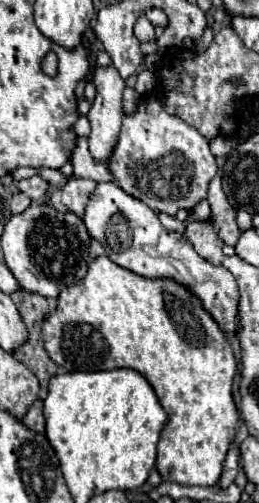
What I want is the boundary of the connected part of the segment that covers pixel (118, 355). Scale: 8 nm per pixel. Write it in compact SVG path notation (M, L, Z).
M98 257L90 263L84 281L78 281L60 293L58 309L44 321L42 331L48 355L66 371L130 367L148 379L160 405L168 413L168 423L162 431L156 457L156 469L162 481L200 487L214 487L218 483L222 463L240 419L232 399L236 359L226 335L186 287L172 279L140 277L112 263L108 257Z

